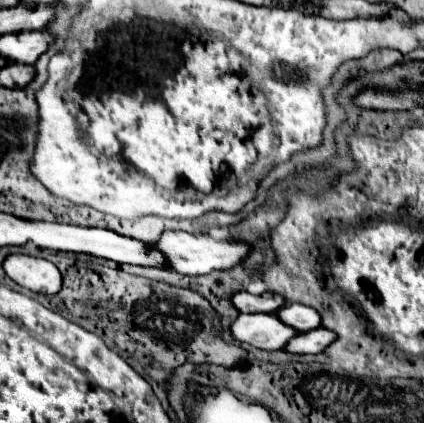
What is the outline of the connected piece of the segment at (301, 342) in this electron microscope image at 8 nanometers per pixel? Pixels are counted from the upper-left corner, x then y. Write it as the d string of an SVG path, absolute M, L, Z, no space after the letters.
M318 327L296 335L284 349L290 353L322 353L326 347L330 347L332 341L336 341L336 333L328 331L326 327Z

